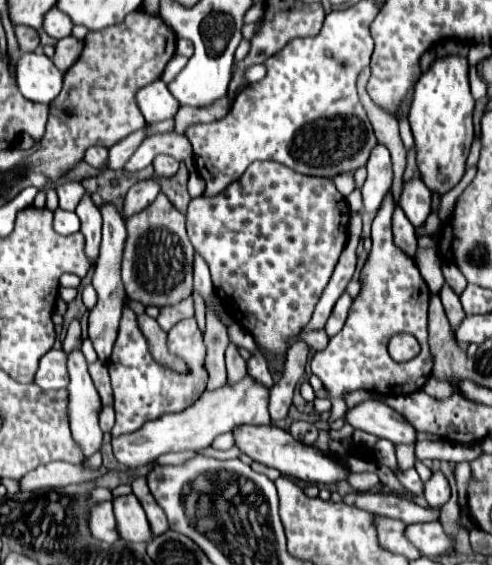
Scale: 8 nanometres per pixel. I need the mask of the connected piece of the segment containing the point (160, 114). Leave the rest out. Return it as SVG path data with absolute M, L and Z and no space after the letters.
M155 80L153 84L139 88L135 100L147 122L161 122L173 118L179 108L179 102L169 92L163 80Z

